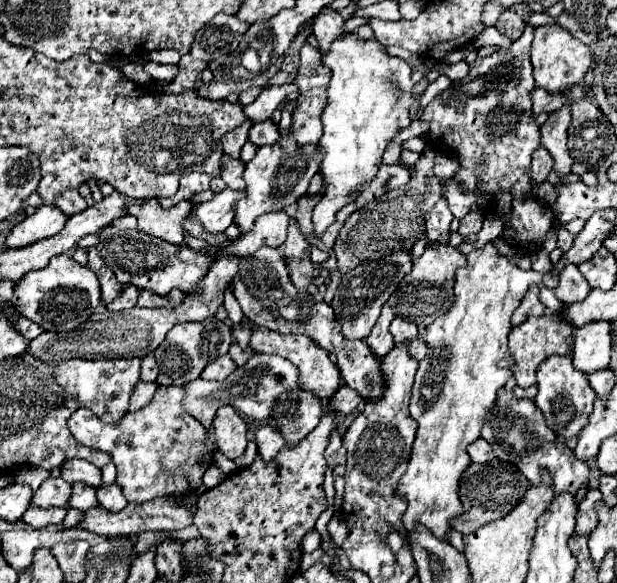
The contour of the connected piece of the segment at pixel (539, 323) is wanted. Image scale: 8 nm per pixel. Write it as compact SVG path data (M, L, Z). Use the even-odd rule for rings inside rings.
M547 315L533 317L533 319L527 319L525 323L513 327L513 331L509 333L509 351L511 351L511 357L515 359L513 375L517 379L517 385L519 387L535 385L535 371L537 371L539 363L543 363L551 355L565 355L563 347L567 347L567 351L571 351L573 327L557 321L557 317L547 317Z

